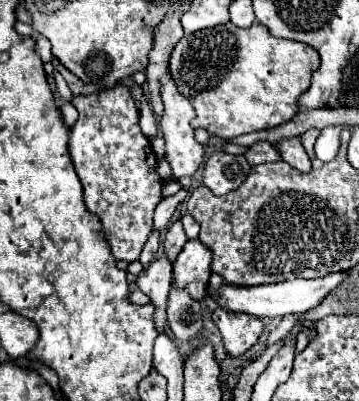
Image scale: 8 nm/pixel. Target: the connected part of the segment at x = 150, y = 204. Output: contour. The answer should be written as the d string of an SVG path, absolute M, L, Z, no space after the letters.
M116 85L112 89L92 93L88 97L78 95L72 99L72 103L78 109L80 117L70 129L70 155L84 187L86 207L90 213L100 217L104 237L110 245L110 253L116 259L124 259L128 263L138 261L140 251L150 237L152 215L156 205L160 203L160 189L162 189L160 175L156 173L156 155L150 147L148 137L144 137L138 125L138 107L132 99L130 89L124 85Z

